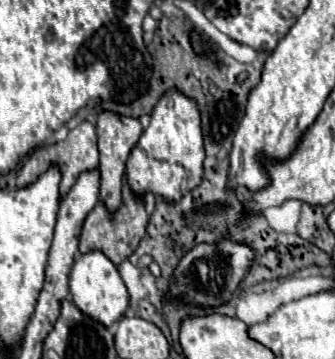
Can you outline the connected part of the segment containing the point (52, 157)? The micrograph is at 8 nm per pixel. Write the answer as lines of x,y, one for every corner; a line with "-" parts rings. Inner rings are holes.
82,122
82,124
76,126
74,130
70,130
70,132
68,132
68,138
62,140
62,142
58,142
56,148
42,148
40,152
34,152
34,154
24,162
24,166
20,168
16,186
18,186
18,188
30,186
30,184
32,184
40,174
44,174
50,166
58,166
58,168
60,168
60,174
62,174
62,180
60,180
60,198
64,198
82,172
96,170
96,166
98,166
98,144
96,144
94,124

